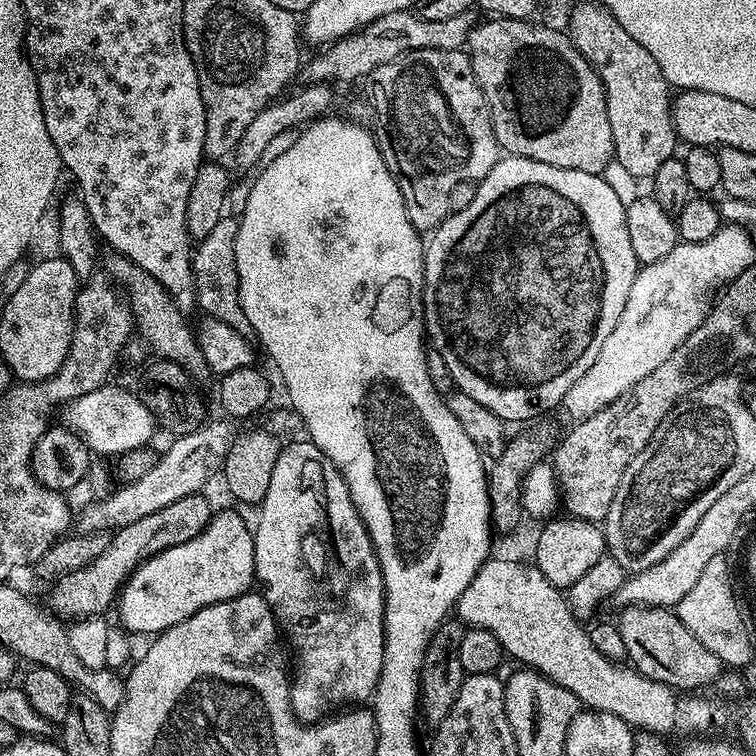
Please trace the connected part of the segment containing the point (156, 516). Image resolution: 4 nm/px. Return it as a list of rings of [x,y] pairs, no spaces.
[[[197,494],[178,498],[178,502],[170,502],[170,506],[162,510],[154,510],[154,514],[138,518],[138,522],[130,522],[130,526],[119,529],[113,535],[116,537],[101,547],[100,556],[94,558],[92,564],[86,565],[82,570],[74,570],[70,576],[55,583],[51,611],[68,622],[75,622],[85,616],[104,614],[111,604],[113,607],[125,580],[142,561],[157,556],[162,550],[170,550],[170,546],[182,546],[182,542],[198,538],[198,534],[206,530],[213,515],[214,508],[208,505],[204,494]]]

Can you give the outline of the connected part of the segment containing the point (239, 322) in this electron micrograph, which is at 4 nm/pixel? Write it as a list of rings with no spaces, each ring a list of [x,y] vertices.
[[[226,214],[195,245],[192,254],[192,273],[196,283],[196,303],[204,316],[213,316],[218,322],[226,322],[226,326],[234,326],[240,333],[249,331],[248,319],[240,305],[238,290],[238,266],[236,265],[236,239],[240,229],[239,219],[235,215]]]

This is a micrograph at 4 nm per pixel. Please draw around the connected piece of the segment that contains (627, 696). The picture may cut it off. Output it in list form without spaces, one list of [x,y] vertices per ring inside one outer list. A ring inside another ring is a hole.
[[[495,558],[485,560],[478,574],[474,574],[470,586],[466,586],[466,590],[458,598],[454,612],[468,628],[490,630],[490,634],[498,638],[498,642],[511,659],[513,656],[514,659],[521,660],[524,663],[521,665],[570,690],[570,694],[580,699],[585,709],[614,714],[631,724],[633,729],[657,732],[663,737],[667,737],[668,732],[678,732],[688,738],[693,734],[715,733],[712,732],[715,728],[724,728],[728,724],[726,705],[715,704],[714,701],[707,700],[704,694],[681,694],[670,685],[646,678],[627,663],[617,662],[613,657],[599,652],[594,642],[590,642],[588,628],[576,619],[565,593],[555,588],[546,578],[546,574],[536,568],[535,563],[523,564],[520,560]]]

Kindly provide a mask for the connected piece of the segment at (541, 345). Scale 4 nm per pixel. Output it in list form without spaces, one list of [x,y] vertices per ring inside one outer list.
[[[505,155],[493,166],[490,174],[477,183],[474,202],[470,202],[466,210],[449,214],[434,229],[427,237],[424,250],[424,331],[431,347],[442,354],[446,367],[450,369],[450,378],[454,378],[459,391],[470,394],[474,402],[482,402],[486,410],[505,422],[532,420],[563,401],[566,390],[570,390],[570,386],[574,386],[574,382],[594,366],[594,358],[598,358],[606,338],[610,338],[610,330],[618,326],[626,298],[630,298],[630,286],[634,286],[638,265],[634,249],[630,247],[630,233],[626,230],[625,207],[618,202],[618,194],[610,190],[603,175],[566,170],[525,156]]]

